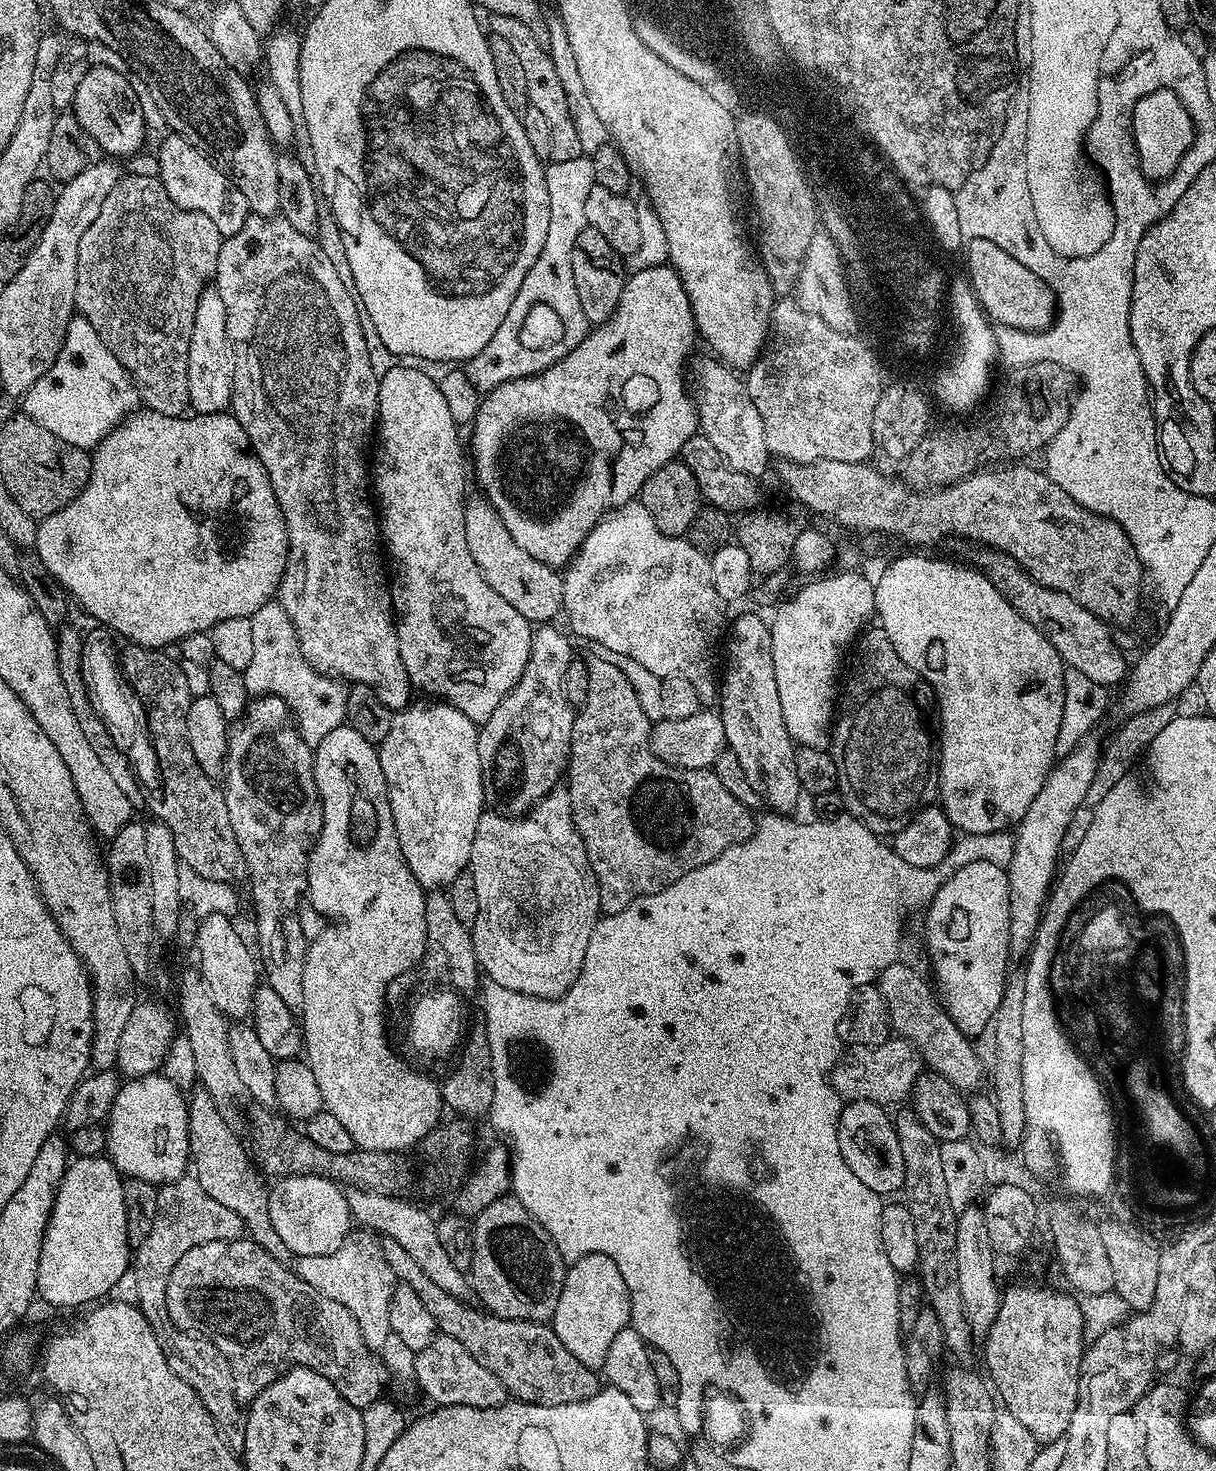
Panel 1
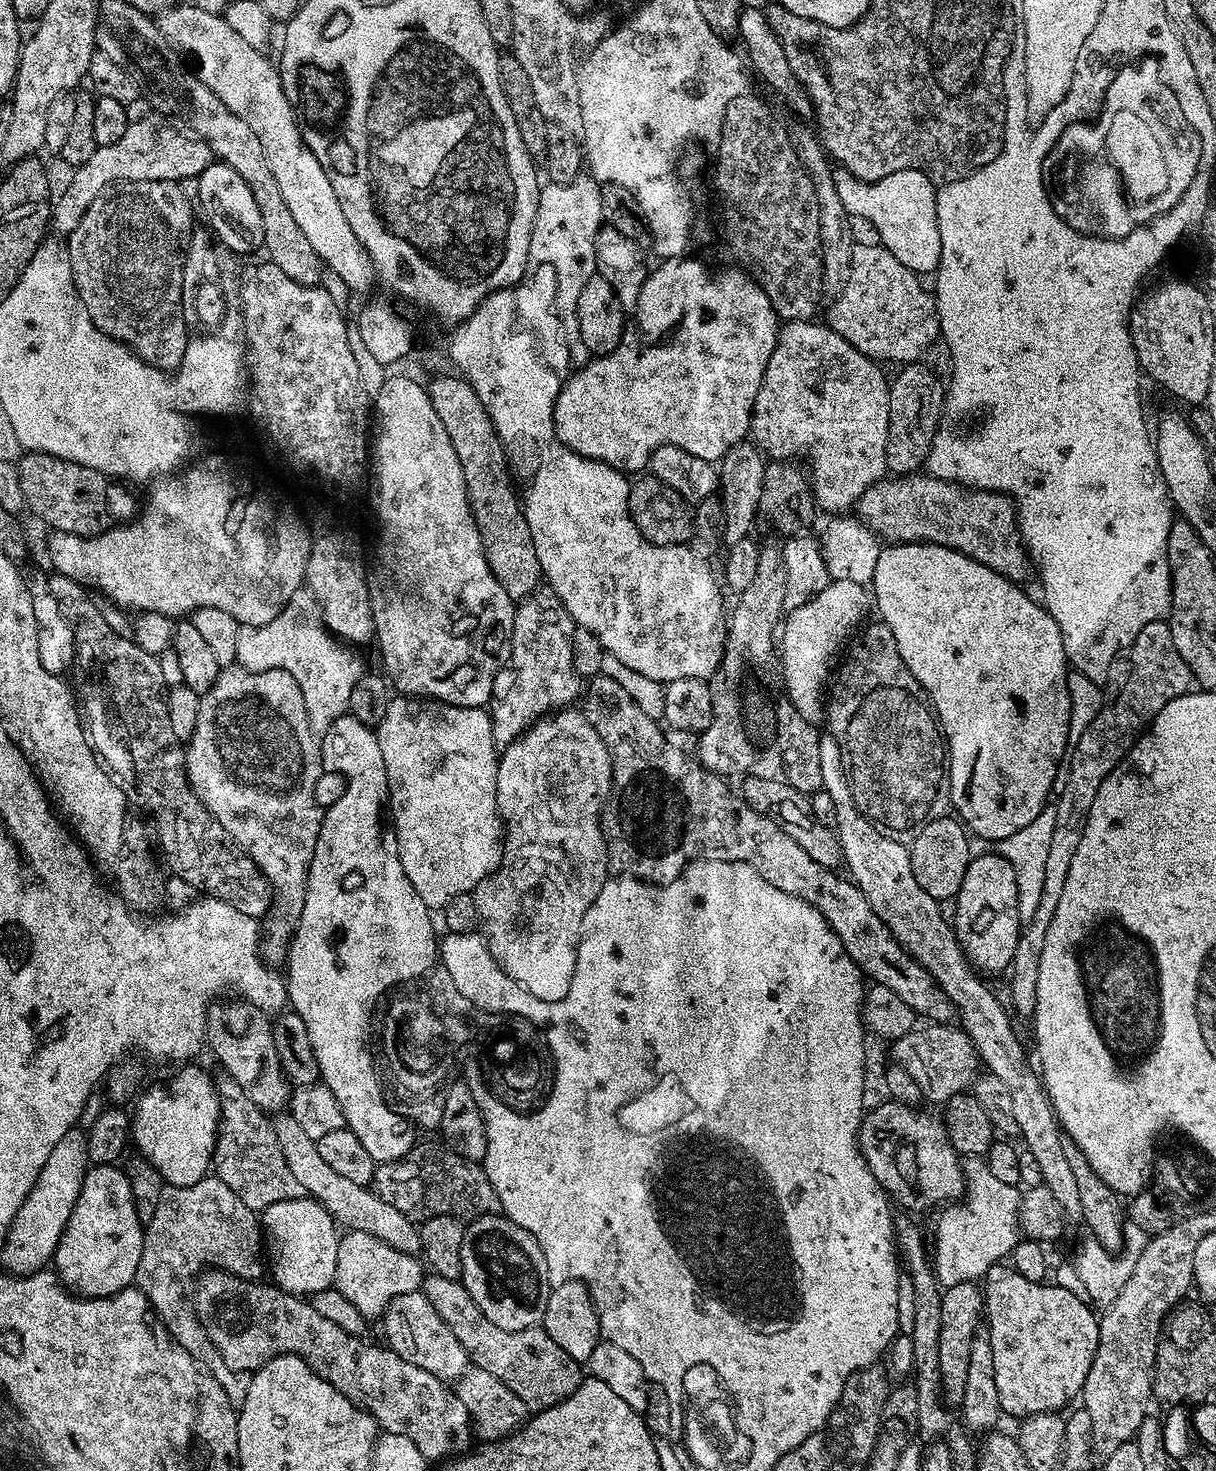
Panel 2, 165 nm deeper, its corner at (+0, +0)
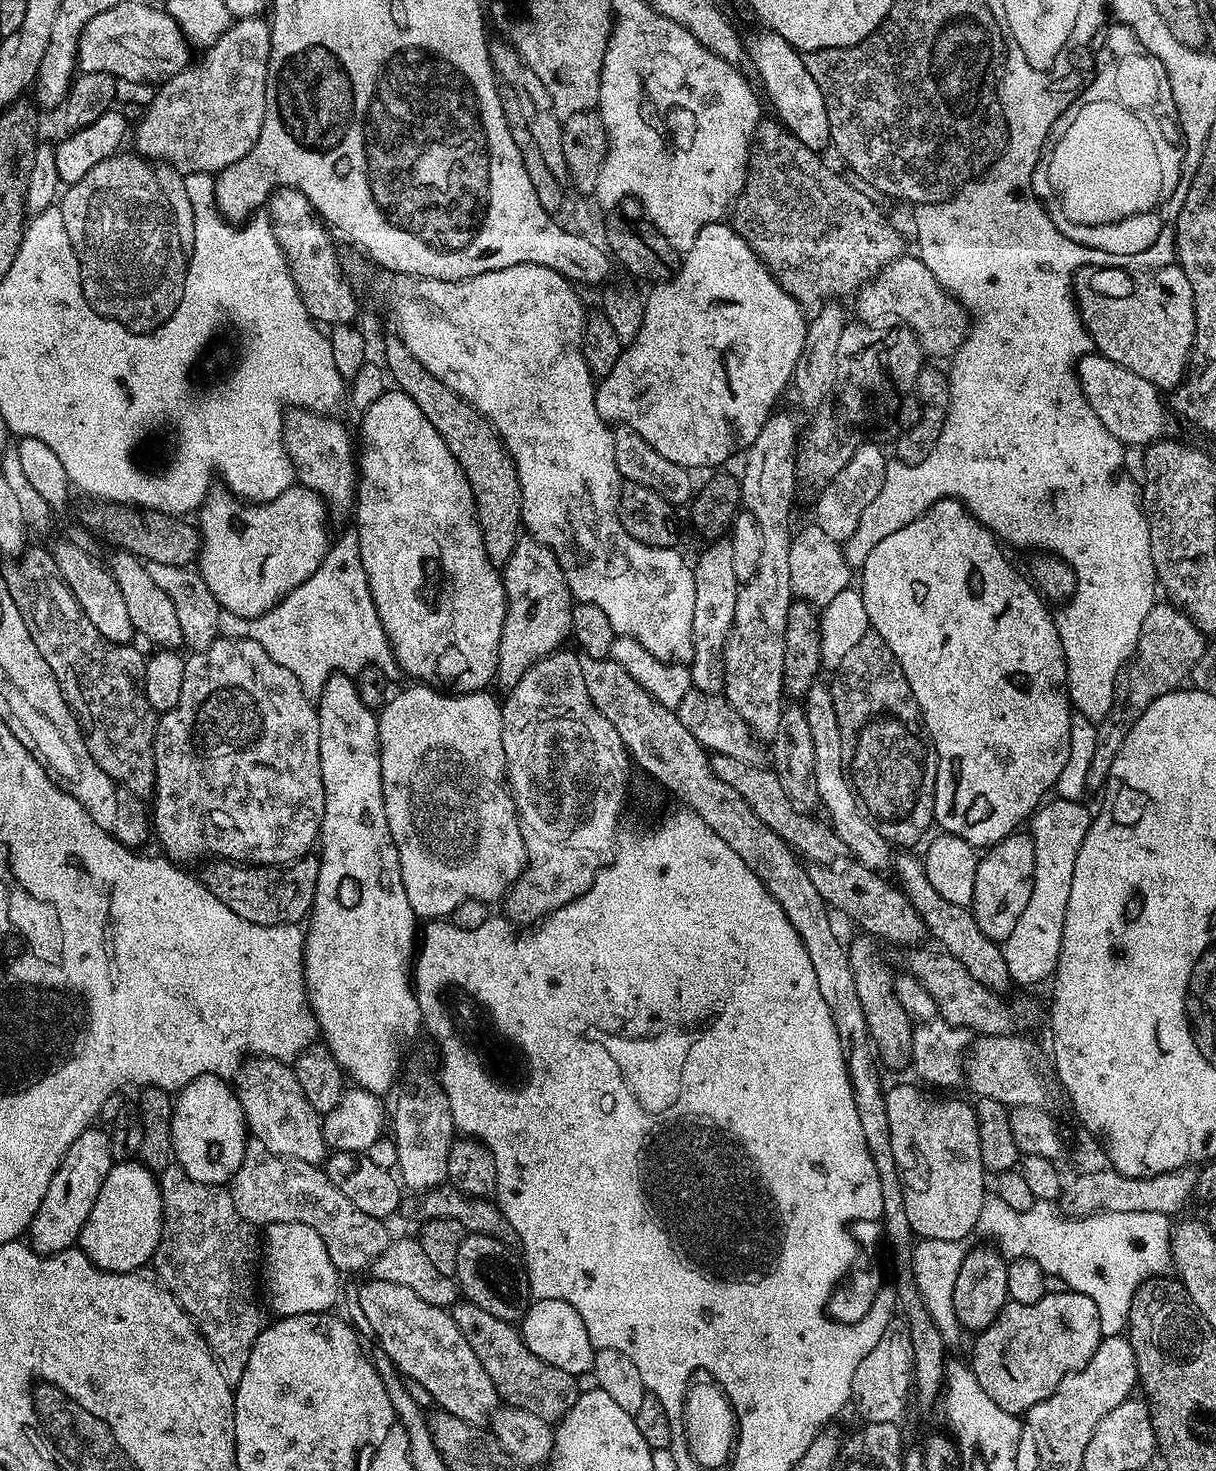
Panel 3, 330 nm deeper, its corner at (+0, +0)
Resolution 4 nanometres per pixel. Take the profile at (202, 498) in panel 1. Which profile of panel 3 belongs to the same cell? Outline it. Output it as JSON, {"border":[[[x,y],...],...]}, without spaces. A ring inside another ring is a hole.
{"border":[[[303,486],[290,487],[278,494],[278,498],[253,504],[233,496],[227,490],[216,491],[209,491],[198,509],[201,538],[198,571],[223,611],[244,618],[261,616],[285,600],[318,570],[318,566],[322,566],[322,558],[326,558],[330,547],[330,509],[317,492]]]}

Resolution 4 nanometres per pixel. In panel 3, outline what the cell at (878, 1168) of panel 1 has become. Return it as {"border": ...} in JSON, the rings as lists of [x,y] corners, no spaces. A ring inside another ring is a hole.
{"border":[[[896,1084],[884,1093],[886,1118],[890,1118],[890,1146],[894,1150],[894,1162],[904,1187],[906,1218],[910,1218],[910,1226],[917,1237],[967,1241],[968,1235],[977,1231],[986,1195],[986,1169],[982,1162],[982,1146],[978,1144],[976,1110],[964,1100],[943,1100],[920,1088],[912,1084]]]}

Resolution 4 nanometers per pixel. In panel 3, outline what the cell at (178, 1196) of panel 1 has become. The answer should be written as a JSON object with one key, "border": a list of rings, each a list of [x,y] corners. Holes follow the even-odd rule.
{"border":[[[175,1162],[159,1173],[158,1183],[164,1207],[164,1225],[156,1253],[150,1261],[151,1267],[156,1267],[155,1275],[159,1283],[192,1315],[212,1355],[220,1363],[226,1382],[235,1386],[246,1370],[250,1350],[262,1327],[259,1310],[252,1308],[256,1304],[258,1261],[262,1256],[261,1237],[254,1225],[238,1214],[227,1187],[194,1182],[194,1178],[190,1178],[186,1170],[182,1170]]]}

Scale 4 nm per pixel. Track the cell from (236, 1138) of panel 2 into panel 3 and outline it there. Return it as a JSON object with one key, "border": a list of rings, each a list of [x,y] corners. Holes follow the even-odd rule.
{"border":[[[255,1138],[249,1139],[242,1166],[238,1166],[230,1181],[230,1191],[238,1214],[254,1226],[302,1222],[318,1230],[322,1242],[326,1242],[330,1260],[341,1274],[371,1269],[373,1262],[389,1246],[387,1223],[370,1214],[362,1214],[317,1165],[287,1160],[285,1156],[266,1150]]]}

